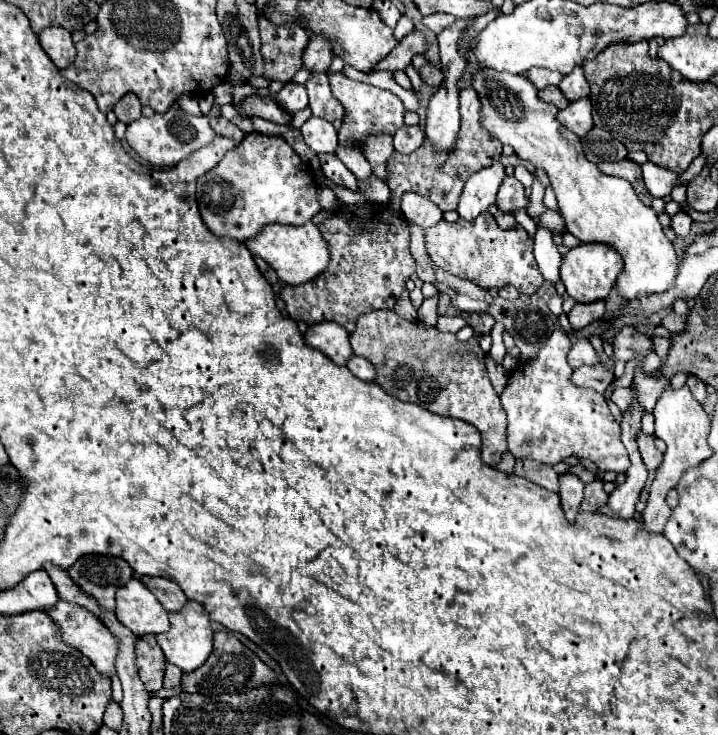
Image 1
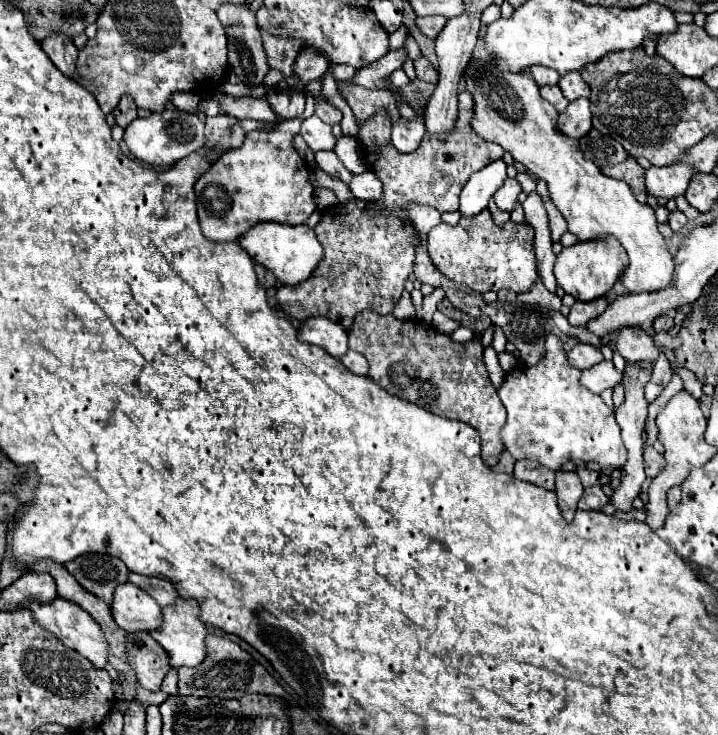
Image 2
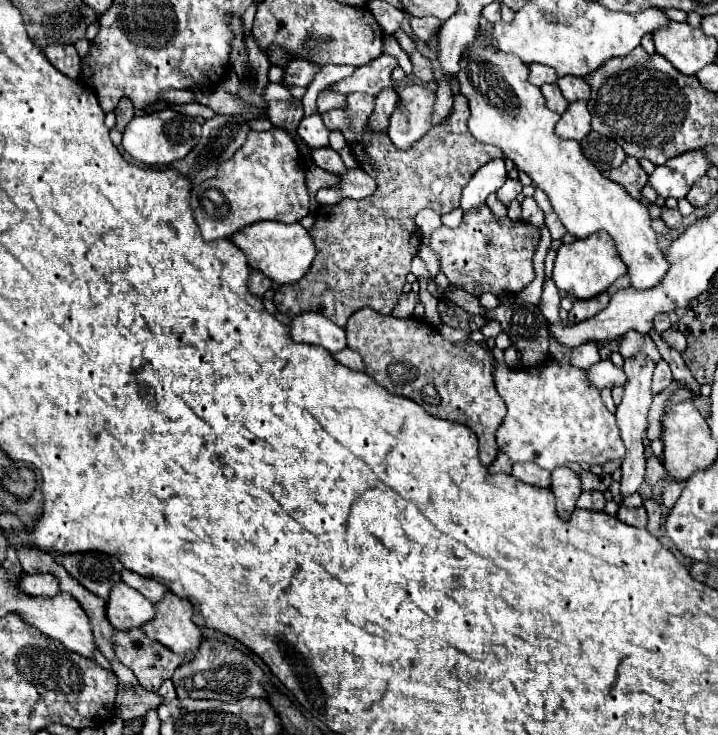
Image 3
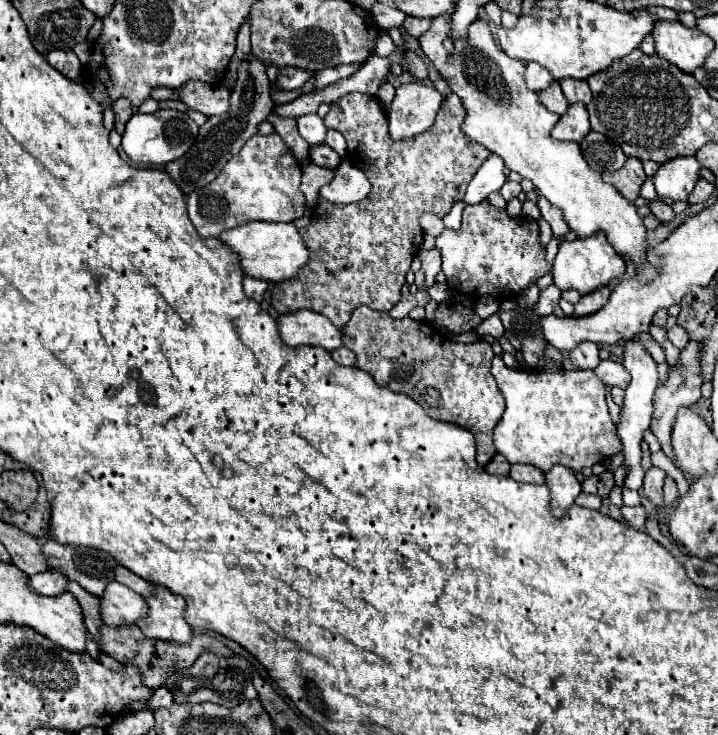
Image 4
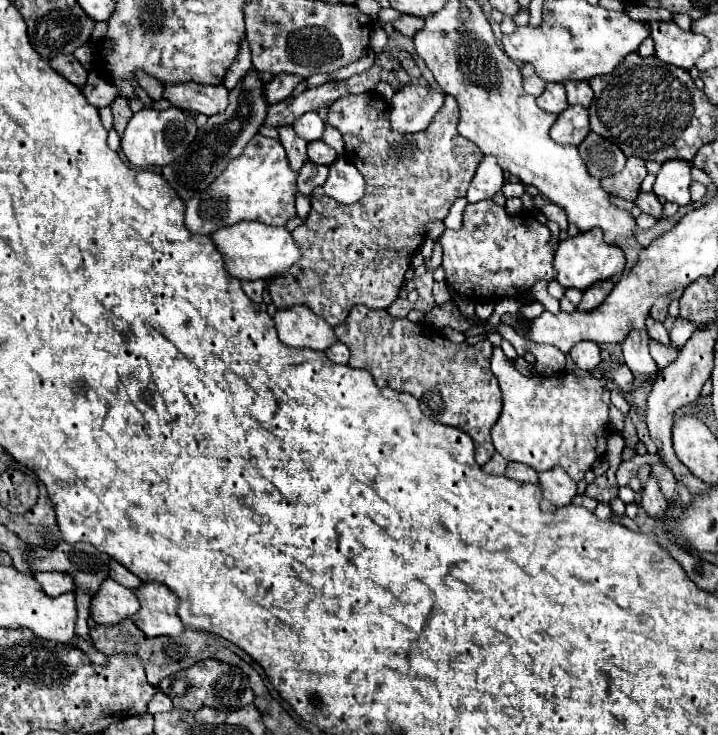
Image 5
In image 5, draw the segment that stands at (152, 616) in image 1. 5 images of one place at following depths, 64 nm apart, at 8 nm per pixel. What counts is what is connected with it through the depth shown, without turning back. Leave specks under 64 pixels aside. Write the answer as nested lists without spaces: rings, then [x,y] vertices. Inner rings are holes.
[[[110,578],[100,584],[90,602],[90,616],[96,624],[116,624],[134,616],[136,610],[140,610],[140,602],[136,600],[134,592],[118,582],[112,582]]]

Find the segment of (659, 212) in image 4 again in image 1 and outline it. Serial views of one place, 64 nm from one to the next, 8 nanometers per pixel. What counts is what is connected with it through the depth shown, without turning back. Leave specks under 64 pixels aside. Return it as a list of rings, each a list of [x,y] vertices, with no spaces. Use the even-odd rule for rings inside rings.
[[[678,212],[676,216],[672,216],[672,230],[676,232],[676,236],[682,236],[682,238],[686,238],[688,236],[688,232],[690,232],[690,226],[692,226],[692,220],[690,220],[690,216],[686,214],[686,212]]]

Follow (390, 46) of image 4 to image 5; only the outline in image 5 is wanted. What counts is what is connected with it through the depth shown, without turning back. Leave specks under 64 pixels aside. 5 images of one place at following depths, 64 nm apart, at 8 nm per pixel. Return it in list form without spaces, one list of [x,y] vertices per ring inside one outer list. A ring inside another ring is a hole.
[[[376,24],[376,26],[372,28],[372,34],[370,34],[370,48],[378,54],[378,52],[384,52],[384,50],[386,50],[386,44],[388,44],[386,32]]]

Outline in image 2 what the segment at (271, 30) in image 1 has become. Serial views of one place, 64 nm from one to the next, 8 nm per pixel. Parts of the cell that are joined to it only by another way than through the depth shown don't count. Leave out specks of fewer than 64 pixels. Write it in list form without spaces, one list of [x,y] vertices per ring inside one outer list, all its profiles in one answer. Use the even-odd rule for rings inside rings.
[[[262,36],[262,40],[270,68],[280,70],[286,78],[292,76],[292,64],[296,60],[296,54],[302,50],[300,44],[294,40],[280,40],[276,36]]]

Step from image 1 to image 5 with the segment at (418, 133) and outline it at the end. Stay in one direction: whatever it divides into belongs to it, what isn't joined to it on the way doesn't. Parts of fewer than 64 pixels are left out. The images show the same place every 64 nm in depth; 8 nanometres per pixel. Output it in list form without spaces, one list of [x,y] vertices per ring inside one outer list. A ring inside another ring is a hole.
[[[408,84],[394,94],[390,104],[392,128],[404,134],[414,134],[428,128],[434,114],[444,104],[444,94],[426,86]]]

